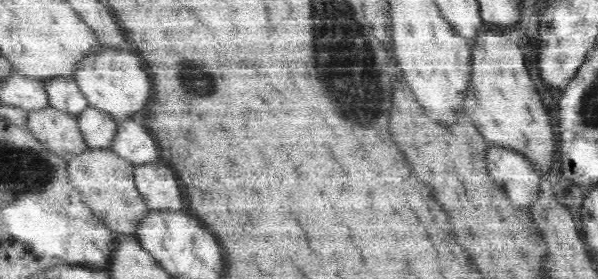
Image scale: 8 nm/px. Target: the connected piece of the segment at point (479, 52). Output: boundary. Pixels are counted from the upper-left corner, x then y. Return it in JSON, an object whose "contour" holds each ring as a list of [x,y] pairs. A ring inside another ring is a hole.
{"contour":[[[484,24],[483,34],[472,44],[473,82],[471,92],[465,101],[465,115],[472,122],[478,132],[484,137],[489,148],[508,149],[522,154],[536,169],[540,169],[542,175],[546,175],[552,169],[554,153],[556,153],[556,133],[550,113],[546,111],[546,105],[538,93],[536,83],[532,81],[530,73],[524,62],[524,55],[514,37],[508,34],[496,34],[488,30]]]}

